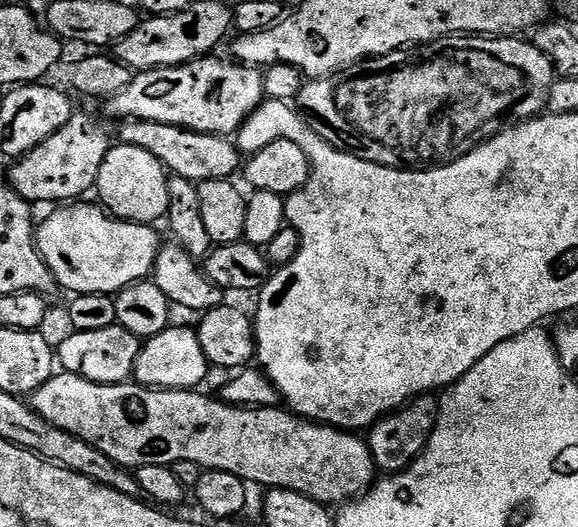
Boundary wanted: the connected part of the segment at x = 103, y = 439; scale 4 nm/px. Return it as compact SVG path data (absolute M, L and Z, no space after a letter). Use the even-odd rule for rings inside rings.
M55 373L50 379L42 385L39 390L34 391L31 396L31 406L46 419L51 421L59 429L87 441L95 449L107 453L111 461L115 461L121 467L126 469L136 469L143 465L163 465L172 467L179 461L195 461L205 471L226 471L231 473L240 482L246 485L258 483L261 489L291 489L295 493L303 493L303 497L311 497L315 501L326 505L343 505L350 499L357 498L358 495L364 495L375 481L375 464L373 455L369 452L369 444L360 434L351 431L342 431L340 427L327 427L323 423L315 423L312 419L303 419L300 415L294 415L288 409L282 409L280 406L275 407L233 407L229 403L222 403L220 398L209 395L200 395L200 390L192 391L158 391L152 387L142 387L136 381L126 381L123 383L92 383L78 375L68 373Z

